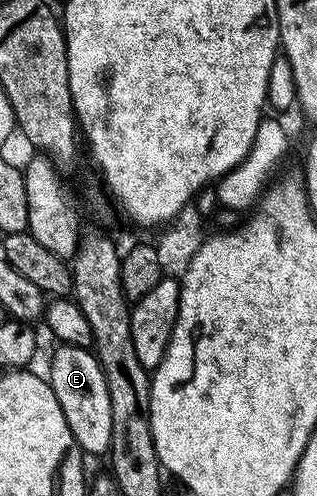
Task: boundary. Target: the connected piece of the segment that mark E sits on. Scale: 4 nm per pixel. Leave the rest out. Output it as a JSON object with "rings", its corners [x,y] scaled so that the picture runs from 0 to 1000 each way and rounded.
{"rings":[[[186,694],[158,728],[151,770],[208,837],[211,859],[252,905],[281,919],[338,915],[353,899],[344,780],[300,714],[268,698]]]}

